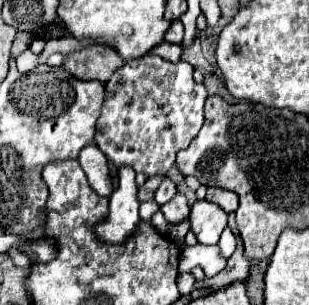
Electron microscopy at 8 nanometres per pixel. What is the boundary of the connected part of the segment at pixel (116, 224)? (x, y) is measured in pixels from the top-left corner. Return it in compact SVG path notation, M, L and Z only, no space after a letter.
M122 165L118 169L118 177L120 177L120 187L110 197L108 221L104 221L96 227L98 237L108 243L124 241L128 235L132 235L132 231L140 223L140 215L138 215L140 201L137 197L139 187L135 181L136 171L128 165Z

